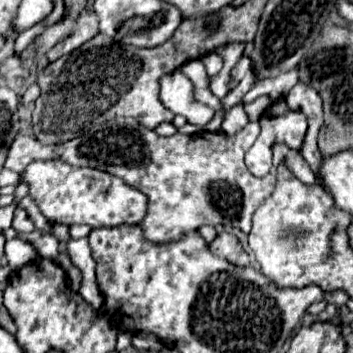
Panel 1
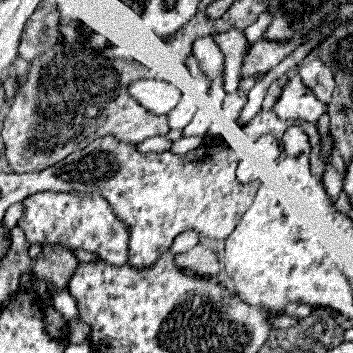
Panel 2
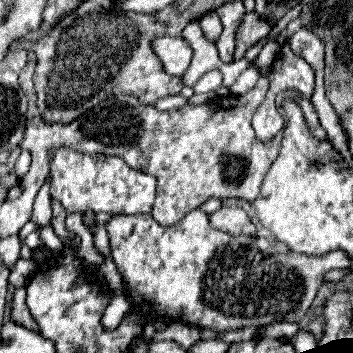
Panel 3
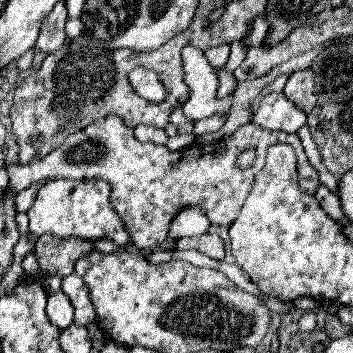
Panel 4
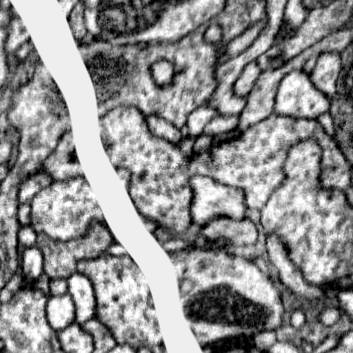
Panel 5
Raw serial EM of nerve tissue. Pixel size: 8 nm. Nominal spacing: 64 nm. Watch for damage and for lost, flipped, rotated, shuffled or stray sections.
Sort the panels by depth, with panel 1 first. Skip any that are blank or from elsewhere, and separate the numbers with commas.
1, 3, 2, 4, 5

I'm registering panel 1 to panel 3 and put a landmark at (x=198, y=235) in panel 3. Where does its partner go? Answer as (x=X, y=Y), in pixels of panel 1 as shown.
(x=191, y=257)

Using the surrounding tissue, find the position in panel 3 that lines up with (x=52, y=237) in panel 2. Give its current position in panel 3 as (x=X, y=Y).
(x=83, y=204)

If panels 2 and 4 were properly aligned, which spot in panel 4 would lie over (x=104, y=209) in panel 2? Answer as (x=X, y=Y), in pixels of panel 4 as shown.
(x=108, y=196)

